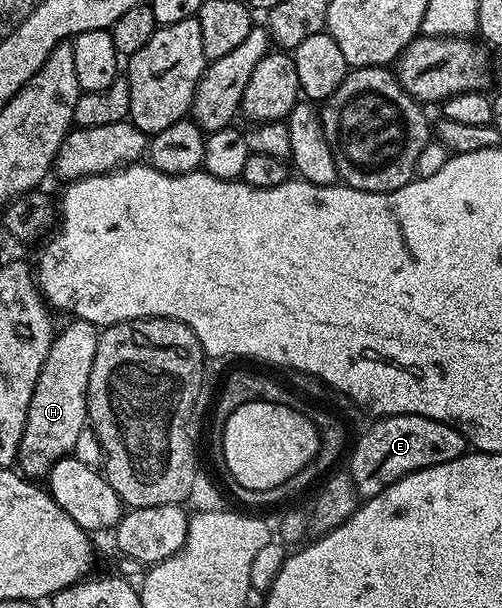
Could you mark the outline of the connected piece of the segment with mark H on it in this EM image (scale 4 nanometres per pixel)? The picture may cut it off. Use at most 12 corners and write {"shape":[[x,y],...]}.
{"shape":[[99,329],[54,336],[16,460],[44,478],[87,429]]}

